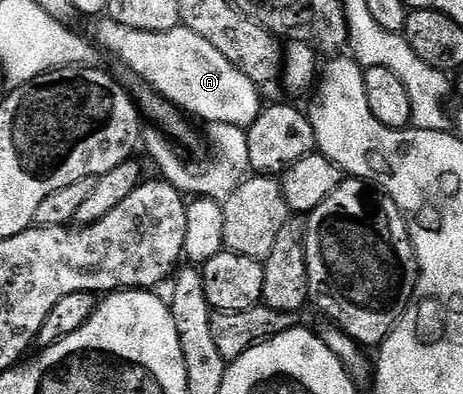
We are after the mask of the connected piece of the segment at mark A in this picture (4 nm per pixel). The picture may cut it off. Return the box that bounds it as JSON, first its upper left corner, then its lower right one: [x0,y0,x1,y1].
[96,17,263,129]

